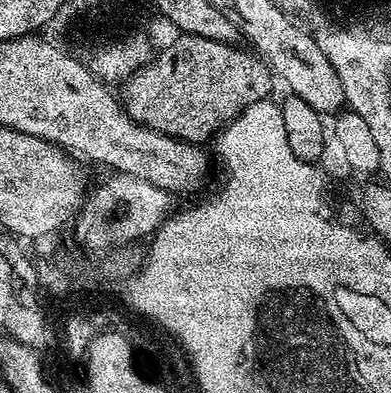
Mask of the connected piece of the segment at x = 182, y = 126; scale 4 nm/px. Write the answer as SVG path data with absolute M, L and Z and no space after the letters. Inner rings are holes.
M178 35L178 38L171 43L167 49L157 50L156 56L149 61L146 65L142 66L141 69L135 70L125 82L126 85L126 101L124 97L124 108L126 113L137 121L140 125L147 127L158 127L161 126L161 121L165 117L170 117L170 126L168 126L168 132L171 137L179 138L183 141L193 141L195 143L206 143L206 140L213 138L215 135L222 132L227 125L230 124L234 118L239 117L250 105L255 105L258 101L267 100L271 96L270 94L270 77L272 78L272 70L270 66L262 59L262 57L255 55L249 48L237 49L237 44L230 44L228 42L217 42L216 39L208 39L189 35Z

